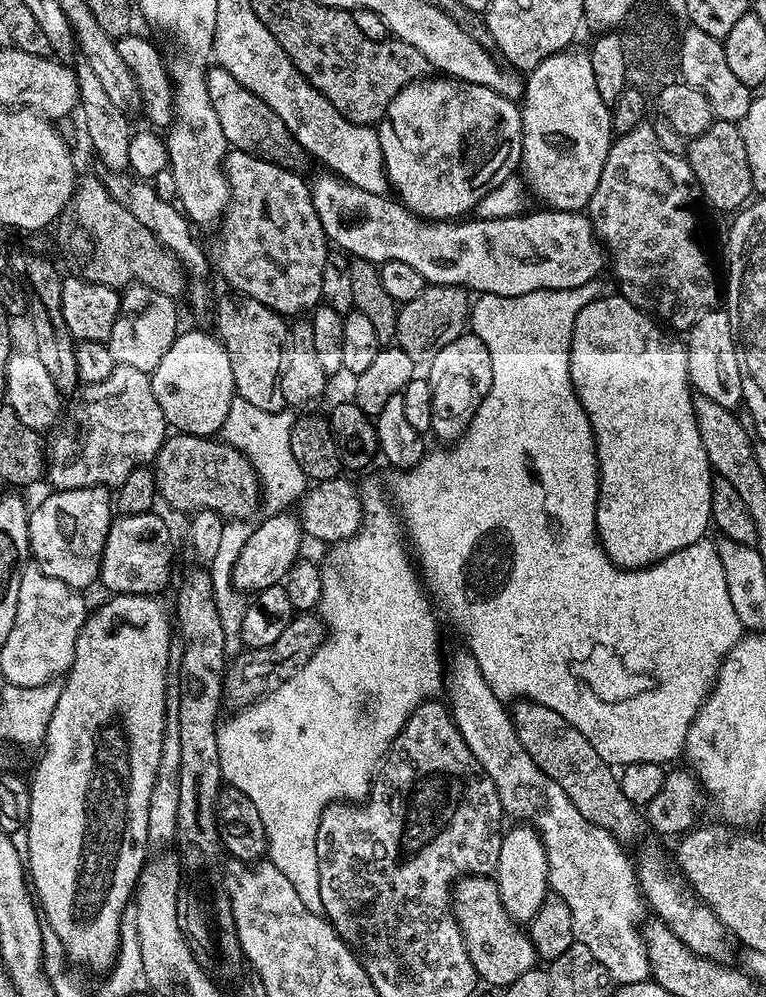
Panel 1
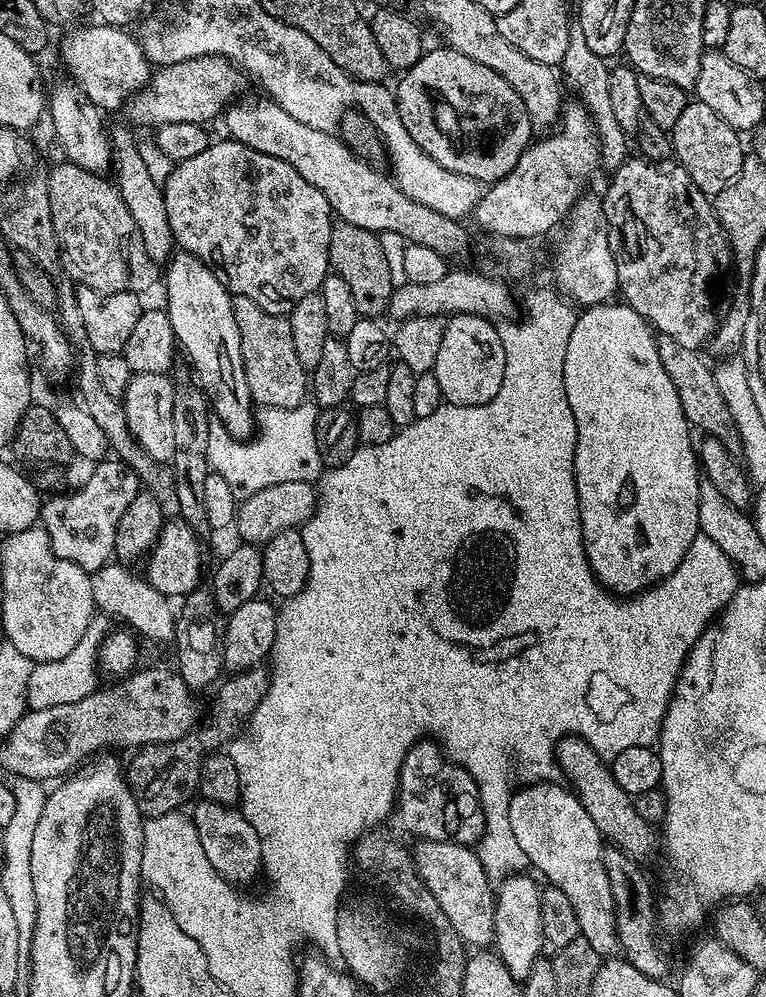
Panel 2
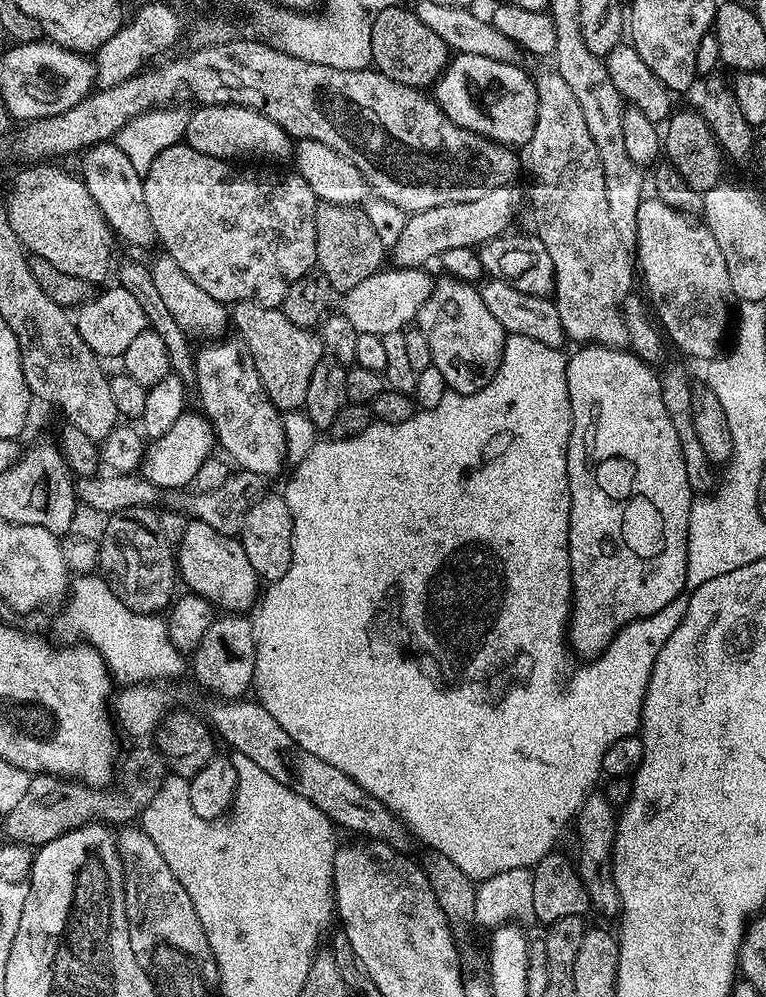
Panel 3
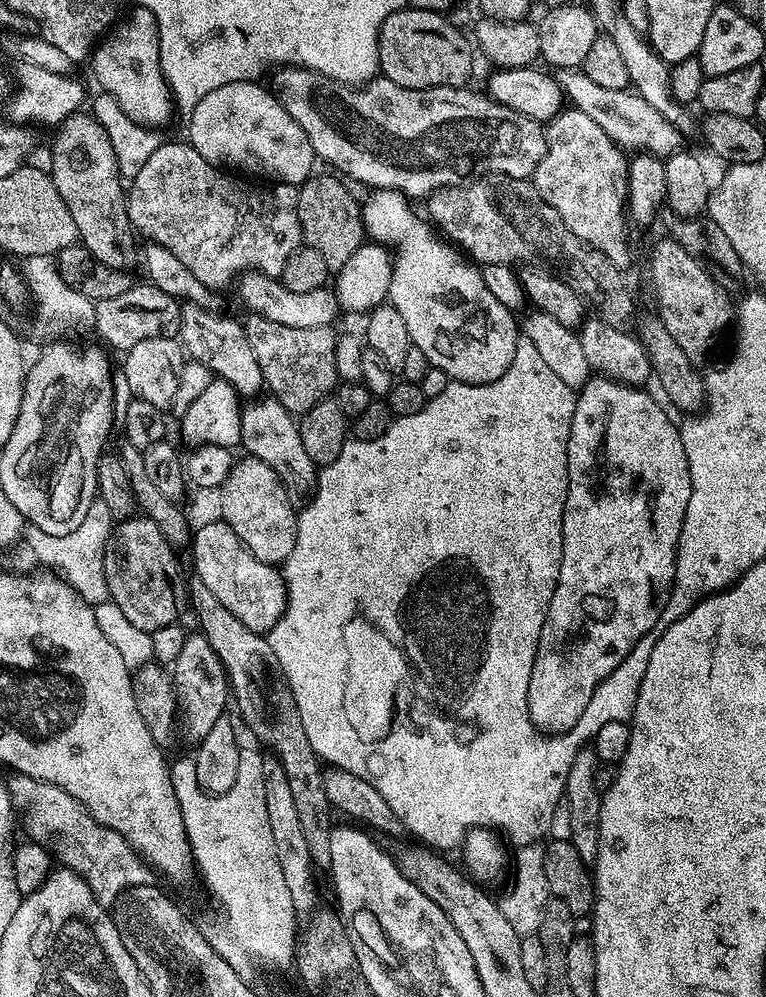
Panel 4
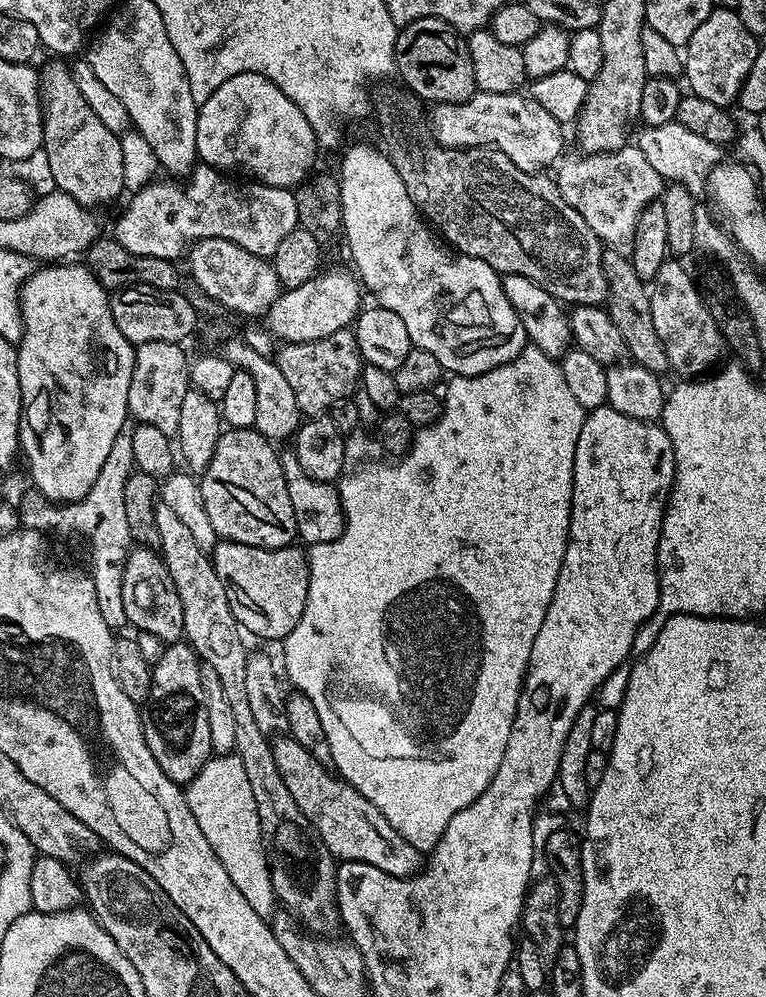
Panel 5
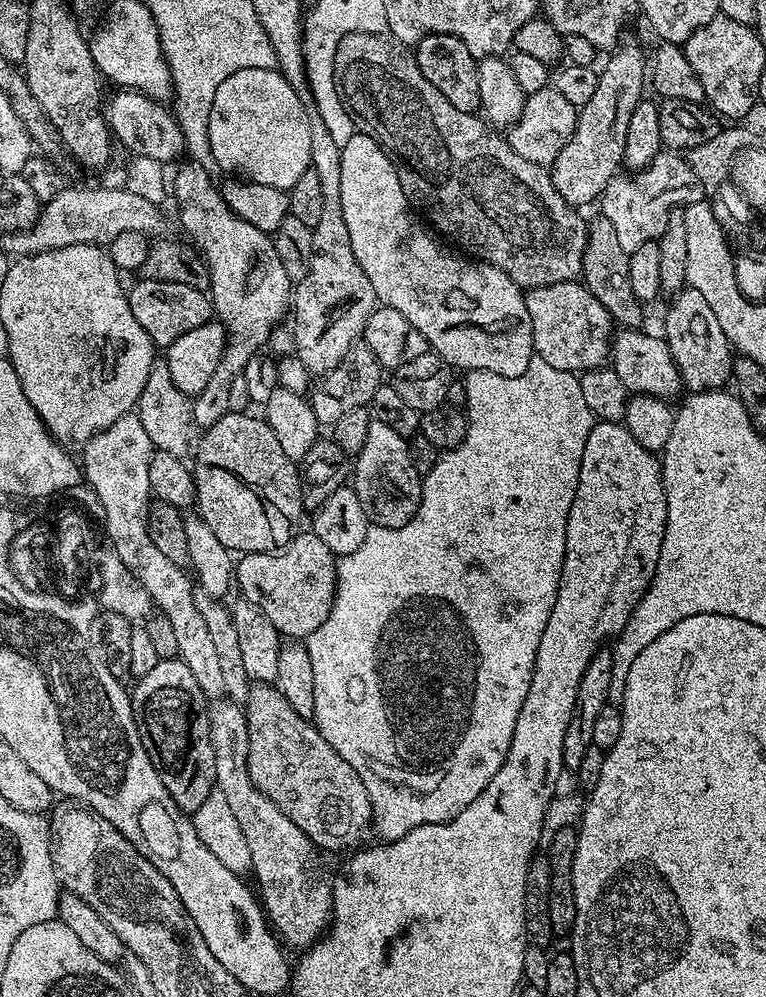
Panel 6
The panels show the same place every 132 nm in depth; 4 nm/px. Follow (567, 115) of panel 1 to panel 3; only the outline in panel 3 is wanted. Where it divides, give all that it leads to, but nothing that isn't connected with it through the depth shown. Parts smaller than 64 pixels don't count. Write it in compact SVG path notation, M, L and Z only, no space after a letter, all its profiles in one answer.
M512 184L474 198L474 202L450 202L446 206L434 206L430 210L411 213L396 236L396 245L391 245L390 256L397 268L418 268L427 265L427 260L435 261L446 250L459 248L479 249L481 244L495 236L503 236L509 231L512 219L520 208L520 192Z

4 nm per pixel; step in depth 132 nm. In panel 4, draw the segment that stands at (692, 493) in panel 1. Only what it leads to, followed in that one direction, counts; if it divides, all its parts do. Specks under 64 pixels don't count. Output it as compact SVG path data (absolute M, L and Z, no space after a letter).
M596 374L576 392L574 422L570 422L568 443L568 493L562 514L562 562L556 579L554 598L550 598L550 610L546 610L546 622L542 622L542 634L538 638L538 650L528 691L528 713L536 729L545 734L561 734L560 732L568 732L571 728L573 731L579 725L586 706L592 704L597 686L610 674L614 674L614 670L618 670L626 654L630 654L630 650L638 646L638 638L656 628L664 603L668 601L672 585L676 583L676 547L682 534L682 522L686 518L686 506L690 502L690 466L686 462L686 450L682 446L677 421L672 421L664 413L665 405L659 399L656 401L650 393L644 391L648 390L631 384L620 384L616 380L609 380L607 376Z

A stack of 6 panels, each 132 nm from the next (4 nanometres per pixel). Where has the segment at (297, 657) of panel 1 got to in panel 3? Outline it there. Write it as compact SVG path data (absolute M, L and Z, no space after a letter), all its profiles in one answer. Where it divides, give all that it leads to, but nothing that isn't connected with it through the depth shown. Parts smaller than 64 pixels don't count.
M152 746L140 748L137 752L132 752L128 757L126 756L122 760L122 768L124 764L124 788L116 788L117 786L92 787L89 784L82 784L78 780L63 776L33 775L30 786L26 786L26 794L19 800L18 806L14 806L14 810L10 810L3 817L4 832L8 835L5 837L14 844L39 846L50 842L63 832L68 832L71 828L79 828L81 824L95 820L107 822L112 826L124 826L135 821L140 813L146 810L146 806L150 806L154 794L158 794L160 784L166 775L166 765L164 757Z

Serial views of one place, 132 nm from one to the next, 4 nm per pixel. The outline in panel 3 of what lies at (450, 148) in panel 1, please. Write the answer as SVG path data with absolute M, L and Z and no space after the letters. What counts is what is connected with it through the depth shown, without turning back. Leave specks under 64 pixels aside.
M456 54L449 59L448 65L435 81L434 102L450 122L471 132L477 132L486 140L505 146L527 145L534 134L534 122L538 118L538 96L535 79L520 69L519 63L507 64L494 58L482 58L482 54Z

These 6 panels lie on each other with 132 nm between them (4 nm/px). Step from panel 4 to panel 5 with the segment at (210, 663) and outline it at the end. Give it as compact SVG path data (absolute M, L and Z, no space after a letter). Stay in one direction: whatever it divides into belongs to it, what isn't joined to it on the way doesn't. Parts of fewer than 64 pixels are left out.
M187 642L169 644L164 649L162 658L152 665L152 681L148 691L148 699L142 705L142 723L146 746L150 746L150 754L154 754L154 762L162 766L166 778L175 784L186 786L206 766L206 762L213 758L214 753L210 746L210 722L206 719L206 702L202 690L202 661L192 645Z

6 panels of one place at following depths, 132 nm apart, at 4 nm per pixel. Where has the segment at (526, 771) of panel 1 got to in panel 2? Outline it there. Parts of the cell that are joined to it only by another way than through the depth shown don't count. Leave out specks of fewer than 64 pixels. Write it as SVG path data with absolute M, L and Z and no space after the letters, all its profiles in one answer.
M532 782L528 788L517 787L508 803L506 823L512 831L515 844L522 850L527 863L533 864L548 879L551 887L562 890L566 898L574 906L574 914L578 918L578 926L582 939L590 942L594 950L602 958L611 957L620 952L620 939L616 936L616 914L612 911L612 895L610 894L610 878L604 865L605 841L598 826L594 826L594 818L586 814L582 802L576 793L567 787L559 788L556 782Z

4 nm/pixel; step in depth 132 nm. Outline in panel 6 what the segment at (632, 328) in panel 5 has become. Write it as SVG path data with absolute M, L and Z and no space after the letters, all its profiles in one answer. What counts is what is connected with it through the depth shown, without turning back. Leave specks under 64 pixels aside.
M603 218L593 219L588 225L588 249L584 252L582 283L590 290L590 294L594 294L594 298L598 298L598 302L602 302L602 306L606 306L613 321L621 329L639 329L643 325L640 323L644 320L646 308L638 298L634 298L634 290L630 286L628 253L622 250L614 226L610 226L610 222Z

